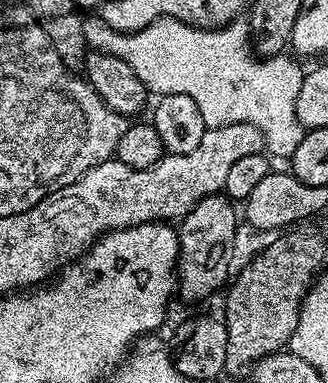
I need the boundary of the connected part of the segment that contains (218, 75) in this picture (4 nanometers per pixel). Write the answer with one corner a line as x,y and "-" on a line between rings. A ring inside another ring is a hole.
88,17
84,21
84,32
91,50
122,57
122,61
138,73
138,81
142,81
153,96
188,95
195,99
198,109
204,114
205,128
231,123
254,125
262,133
267,154
272,157
281,155
284,161
291,160
294,149
298,149
298,141
302,141
305,132
298,121
298,89
302,89
305,72
300,71
295,58
287,59
287,54
257,57
250,53
250,28
247,22
233,21
209,29
165,17
155,19
140,31
119,31
107,27
101,19

